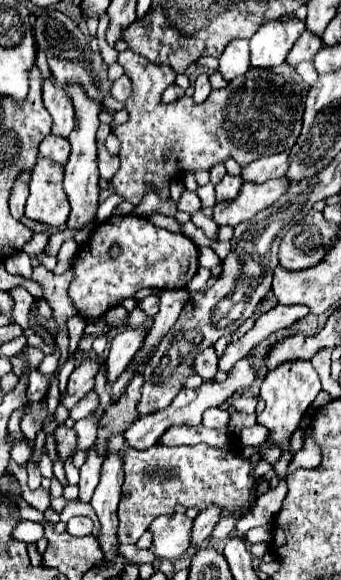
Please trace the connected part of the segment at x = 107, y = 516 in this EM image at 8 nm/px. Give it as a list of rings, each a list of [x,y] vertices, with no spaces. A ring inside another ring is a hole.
[[[109,453],[103,461],[101,481],[93,493],[91,505],[101,521],[101,537],[99,543],[105,549],[105,561],[117,557],[117,501],[123,485],[123,459],[119,453]]]

